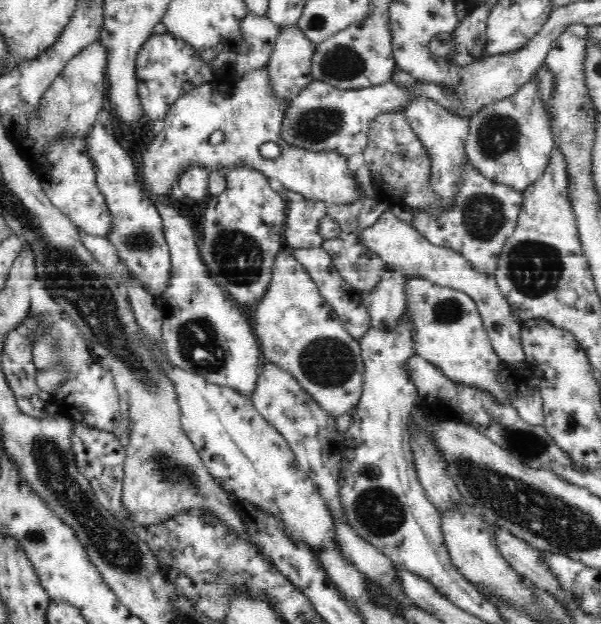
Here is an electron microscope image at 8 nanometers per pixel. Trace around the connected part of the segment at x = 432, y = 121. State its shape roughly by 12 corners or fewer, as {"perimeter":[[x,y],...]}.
{"perimeter":[[391,80],[412,90],[402,109],[431,156],[431,188],[447,211],[465,164],[469,117],[414,96],[418,80]]}

